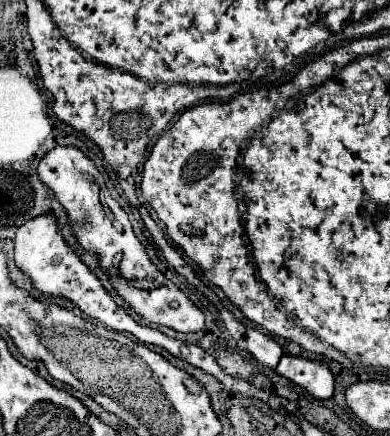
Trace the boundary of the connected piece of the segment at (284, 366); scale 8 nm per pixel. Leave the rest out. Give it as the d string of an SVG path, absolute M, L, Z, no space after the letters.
M283 354L275 370L281 376L289 378L291 382L309 390L319 400L325 400L325 398L333 396L333 386L335 386L333 372L321 360Z

